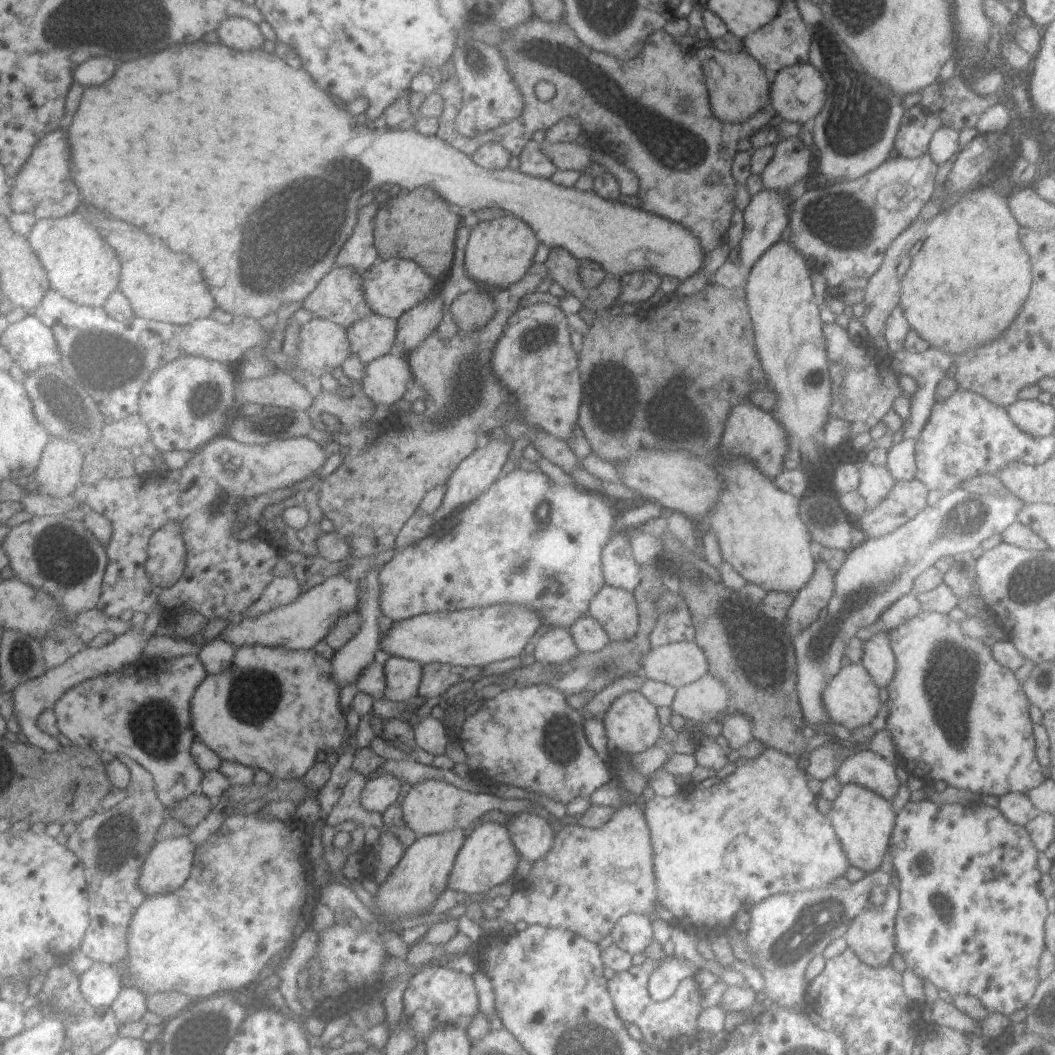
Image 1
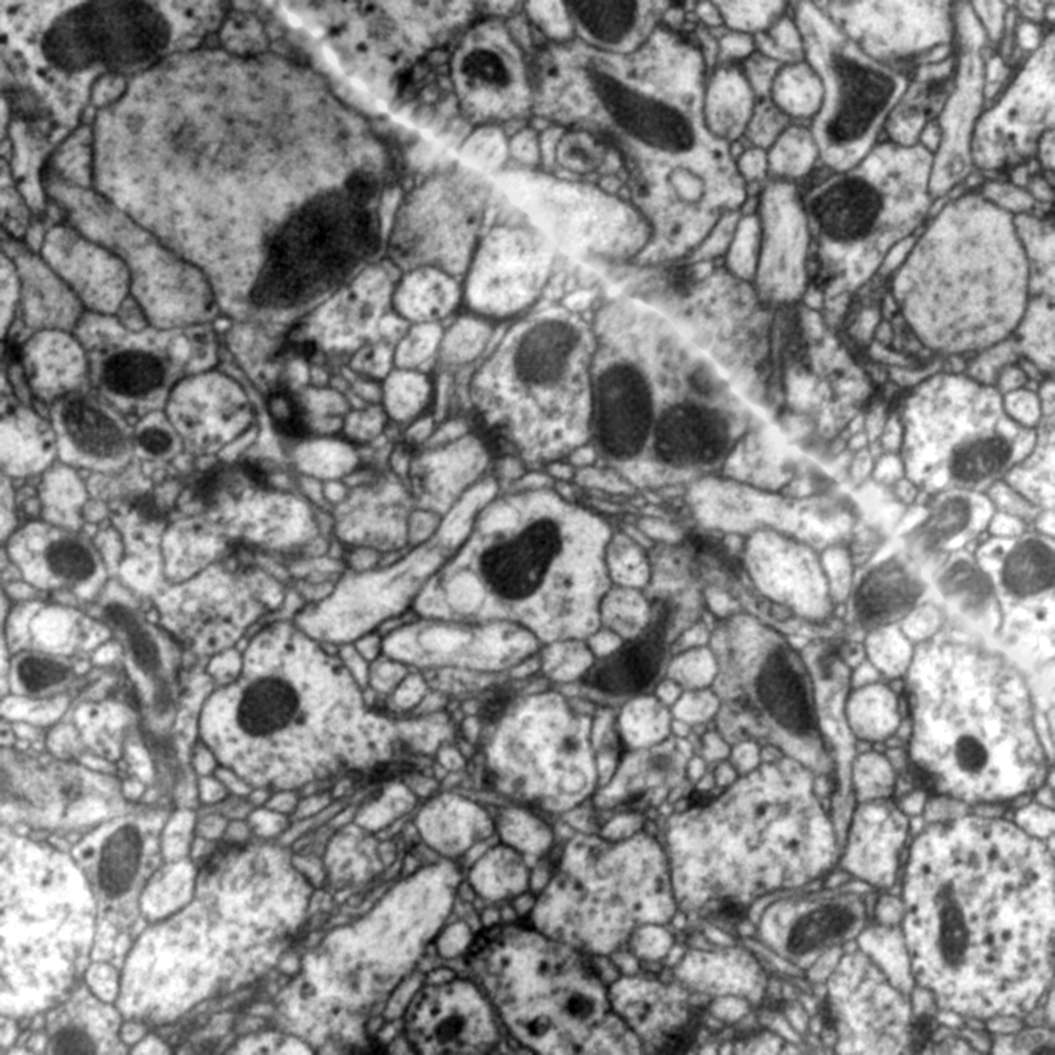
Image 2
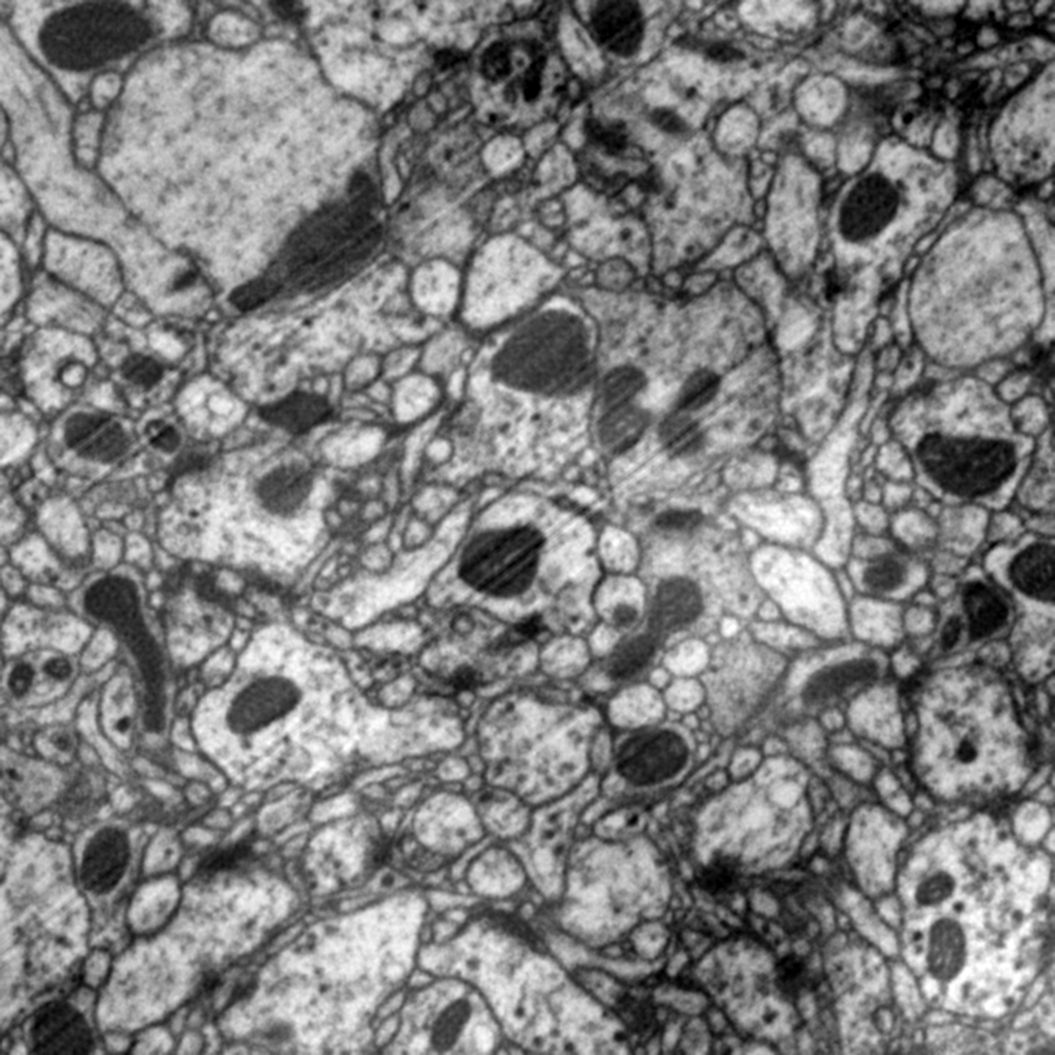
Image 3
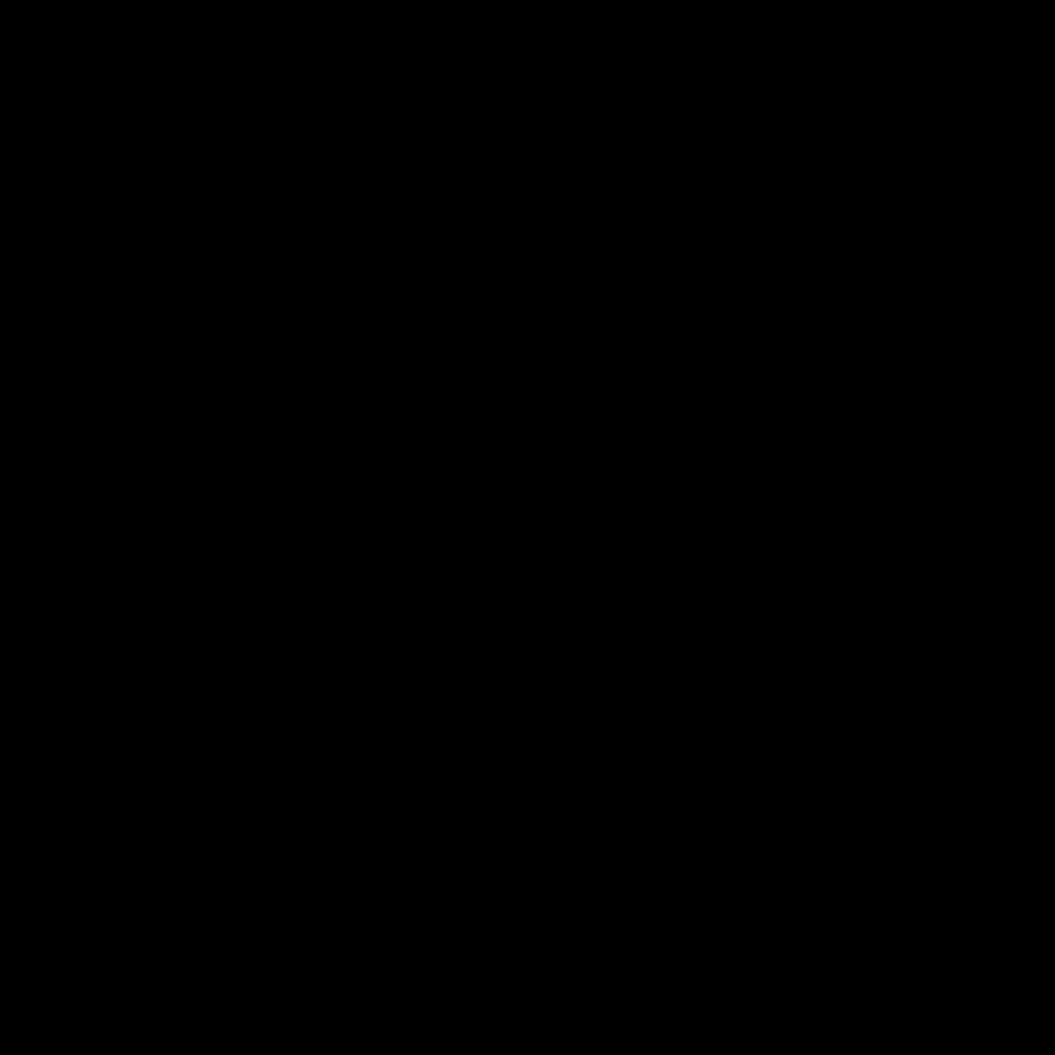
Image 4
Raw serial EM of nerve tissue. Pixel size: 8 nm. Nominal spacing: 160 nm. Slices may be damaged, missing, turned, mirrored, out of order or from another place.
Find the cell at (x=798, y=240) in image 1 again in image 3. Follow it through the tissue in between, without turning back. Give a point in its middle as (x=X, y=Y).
(x=874, y=218)

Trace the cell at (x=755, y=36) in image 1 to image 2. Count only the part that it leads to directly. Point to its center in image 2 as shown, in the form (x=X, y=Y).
(x=783, y=43)

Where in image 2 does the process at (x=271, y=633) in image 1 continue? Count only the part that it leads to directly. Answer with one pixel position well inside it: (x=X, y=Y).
(x=363, y=600)

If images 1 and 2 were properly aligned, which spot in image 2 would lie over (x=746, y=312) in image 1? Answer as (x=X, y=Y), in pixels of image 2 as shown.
(x=738, y=305)

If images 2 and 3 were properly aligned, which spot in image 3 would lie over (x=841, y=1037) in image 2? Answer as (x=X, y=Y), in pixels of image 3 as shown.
(x=833, y=1030)

